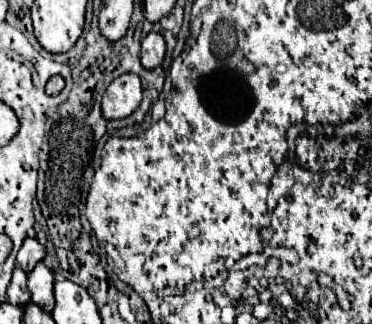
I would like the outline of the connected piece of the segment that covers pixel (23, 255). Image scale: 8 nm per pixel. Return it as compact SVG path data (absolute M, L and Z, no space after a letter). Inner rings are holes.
M26 237L24 239L24 243L22 243L22 247L20 247L20 251L18 251L18 257L16 257L16 261L18 261L18 265L26 271L26 273L30 273L32 269L34 269L34 265L38 263L38 261L42 261L44 259L44 245L40 245L36 239L32 239L32 237Z

